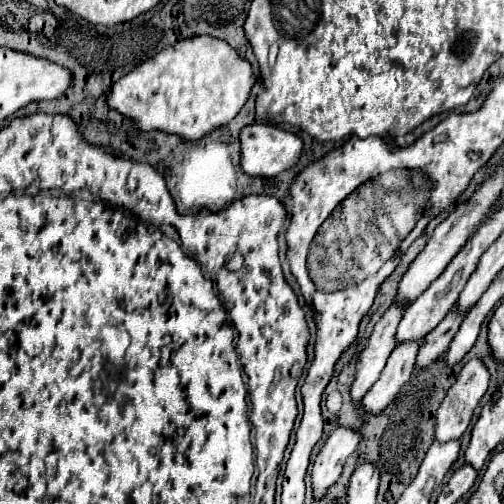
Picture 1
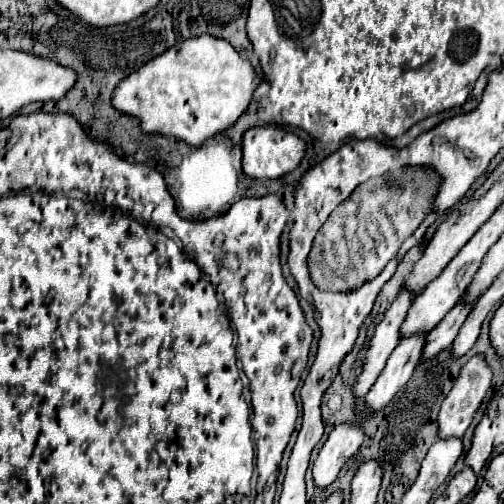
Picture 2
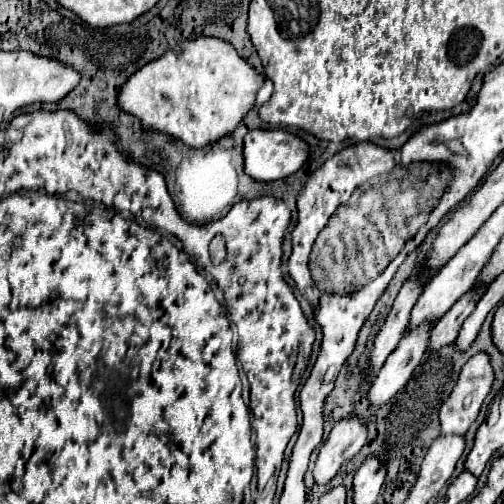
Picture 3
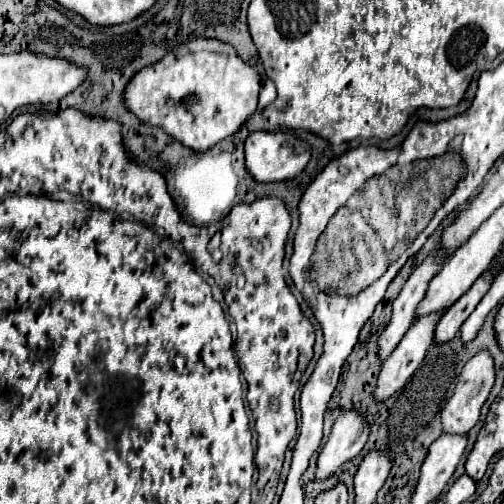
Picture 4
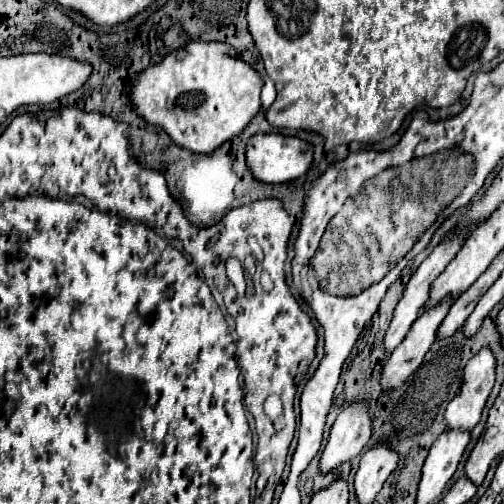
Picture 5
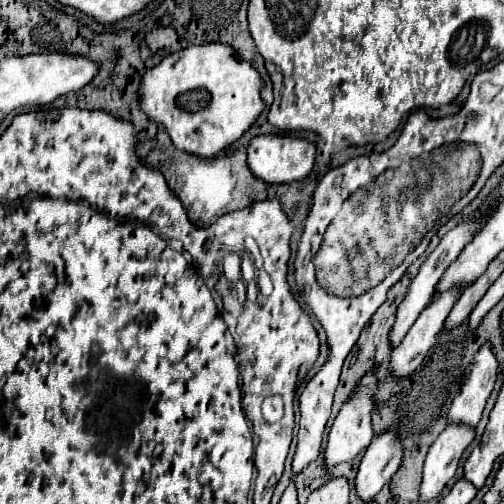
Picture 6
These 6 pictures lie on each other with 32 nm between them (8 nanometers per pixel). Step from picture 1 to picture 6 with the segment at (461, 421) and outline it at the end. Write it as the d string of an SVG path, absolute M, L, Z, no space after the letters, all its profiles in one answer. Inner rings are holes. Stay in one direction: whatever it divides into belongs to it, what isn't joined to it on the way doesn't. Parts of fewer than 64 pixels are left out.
M484 344L484 348L478 350L478 354L464 370L464 382L460 394L456 394L456 398L448 408L450 424L464 424L474 428L480 422L486 400L492 394L496 382L496 370L498 370L498 360L490 344Z

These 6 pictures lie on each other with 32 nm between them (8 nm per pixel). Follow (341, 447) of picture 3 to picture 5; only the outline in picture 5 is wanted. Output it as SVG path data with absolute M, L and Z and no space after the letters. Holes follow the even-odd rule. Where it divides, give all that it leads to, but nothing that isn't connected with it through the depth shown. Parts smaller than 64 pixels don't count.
M354 402L346 406L338 414L330 430L330 438L322 450L320 474L334 472L334 468L338 468L342 462L356 458L368 444L370 434L372 426L368 416L368 404Z

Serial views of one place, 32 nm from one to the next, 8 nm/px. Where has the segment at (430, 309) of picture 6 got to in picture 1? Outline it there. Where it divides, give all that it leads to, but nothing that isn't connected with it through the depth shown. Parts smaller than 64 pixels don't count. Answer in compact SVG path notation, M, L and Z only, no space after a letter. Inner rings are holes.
M400 344L392 350L380 378L374 382L374 386L368 390L368 394L360 402L364 412L376 416L396 398L400 388L410 380L414 372L418 346L420 344Z

